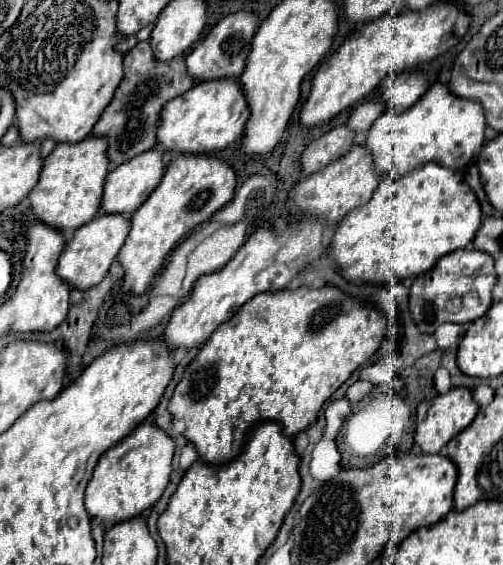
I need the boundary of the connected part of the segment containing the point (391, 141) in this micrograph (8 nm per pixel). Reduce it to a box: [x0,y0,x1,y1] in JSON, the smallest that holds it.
[366,84,486,176]

